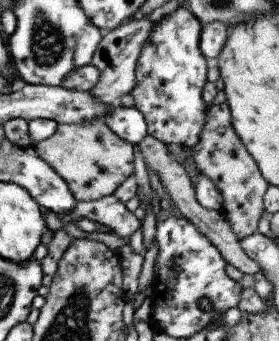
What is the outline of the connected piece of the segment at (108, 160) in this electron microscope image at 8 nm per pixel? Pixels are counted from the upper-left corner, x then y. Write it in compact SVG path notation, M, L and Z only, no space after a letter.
M101 119L83 123L58 123L58 129L48 138L34 144L37 154L48 162L68 184L71 194L77 201L99 200L114 192L134 173L133 145L119 138Z

